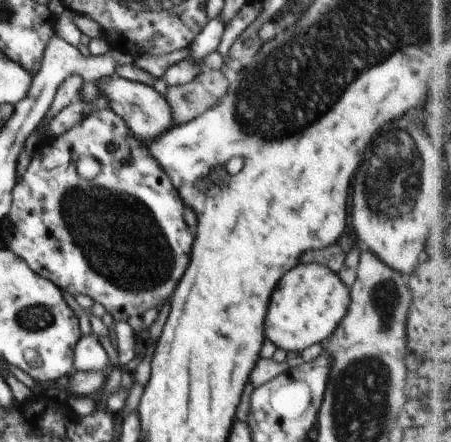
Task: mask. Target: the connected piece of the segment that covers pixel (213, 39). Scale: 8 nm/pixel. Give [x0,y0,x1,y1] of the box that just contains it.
[188,17,227,62]

